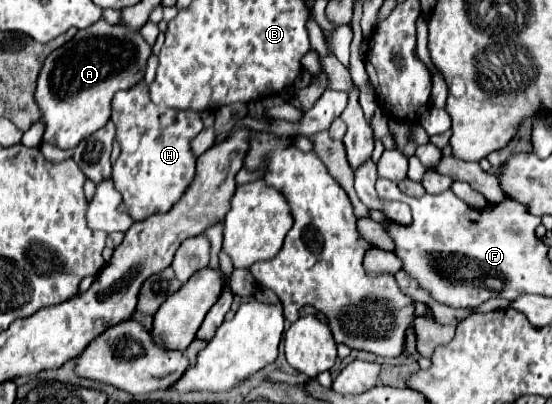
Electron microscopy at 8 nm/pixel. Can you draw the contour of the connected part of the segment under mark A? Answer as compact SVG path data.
M104 19L78 31L72 41L52 51L44 61L36 87L36 103L46 121L44 141L60 149L72 149L84 137L102 129L110 119L114 93L130 89L144 79L150 55L152 47L146 45L140 31L110 25Z

